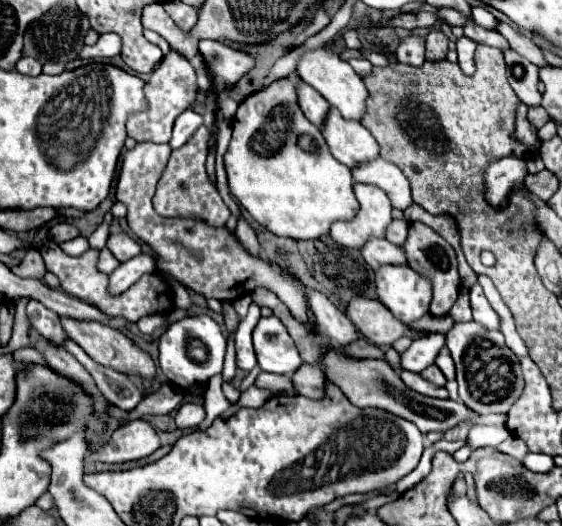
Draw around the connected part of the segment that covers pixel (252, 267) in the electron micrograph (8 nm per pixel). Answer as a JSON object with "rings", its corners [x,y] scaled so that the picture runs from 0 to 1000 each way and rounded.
{"rings":[[[246,272],[238,283],[224,287],[217,302],[217,321],[206,352],[206,378],[228,397],[231,435],[278,477],[278,500],[285,515],[310,523],[327,546],[388,572],[416,572],[420,565],[448,557],[456,546],[473,546],[488,553],[530,610],[548,606],[548,576],[541,549],[523,538],[512,515],[491,515],[477,496],[441,485],[416,447],[402,432],[381,435],[363,420],[327,416],[327,413],[288,413],[270,394],[270,375],[285,333],[299,310],[302,283],[278,272]]]}

